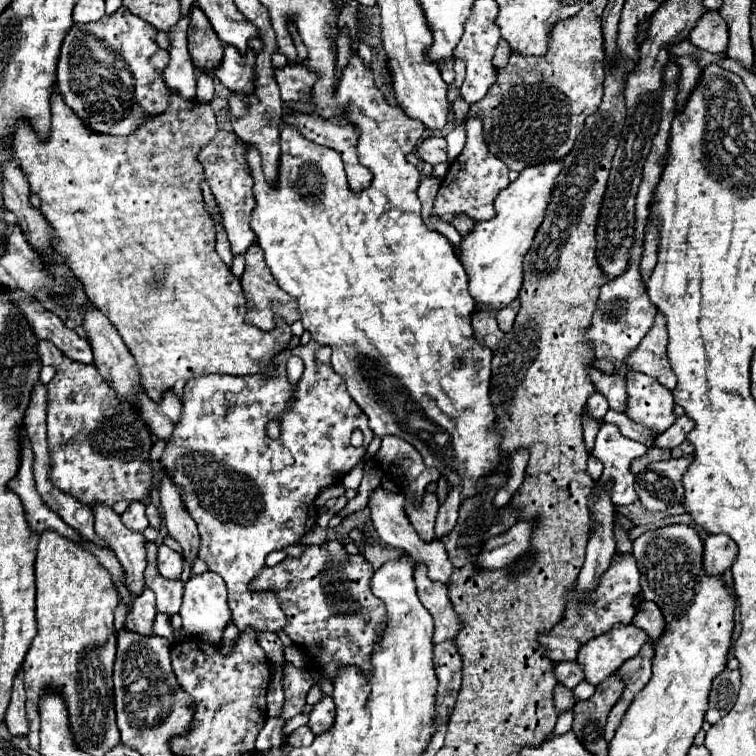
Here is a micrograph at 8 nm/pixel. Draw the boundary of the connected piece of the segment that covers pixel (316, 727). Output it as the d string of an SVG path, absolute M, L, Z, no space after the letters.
M323 695L319 703L313 705L311 713L309 713L309 729L319 735L319 733L325 733L331 723L335 719L335 705L333 705L333 699L329 695Z

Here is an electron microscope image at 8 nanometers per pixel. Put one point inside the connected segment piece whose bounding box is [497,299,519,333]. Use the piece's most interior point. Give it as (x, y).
(505, 317)

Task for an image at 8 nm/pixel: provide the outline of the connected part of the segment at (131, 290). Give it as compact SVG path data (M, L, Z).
M55 89L53 95L51 95L51 131L49 131L49 137L41 139L39 133L35 133L35 129L31 127L31 123L27 119L19 119L15 123L13 135L9 139L13 157L17 157L17 161L21 165L21 171L25 173L25 177L31 185L31 193L35 193L41 199L41 213L47 219L47 223L51 225L51 229L55 231L55 249L59 249L59 255L67 257L67 265L75 273L75 277L83 283L83 287L87 291L87 297L95 303L95 307L119 331L123 343L127 345L127 349L131 351L131 355L137 361L137 367L141 371L143 389L153 401L161 401L163 393L169 391L179 379L187 381L187 379L193 379L193 377L199 377L199 375L209 375L209 373L271 377L275 373L275 357L285 351L285 347L291 339L289 325L279 317L277 317L277 325L273 327L273 331L263 331L263 329L245 321L247 295L241 289L239 279L231 273L231 269L221 261L221 257L215 251L213 219L211 219L211 215L205 207L201 187L199 187L199 181L205 175L203 175L201 163L197 161L199 149L203 145L207 145L215 133L217 133L217 123L215 123L215 113L213 113L211 105L201 103L197 99L187 101L175 91L169 95L167 109L163 113L159 113L159 117L143 117L143 125L139 125L139 129L135 129L135 133L131 133L127 137L91 133L87 129L87 125L83 125L83 121L79 121L79 117L75 117L75 113L71 113L71 109L67 109L67 105L63 101L63 95L59 93L59 89Z

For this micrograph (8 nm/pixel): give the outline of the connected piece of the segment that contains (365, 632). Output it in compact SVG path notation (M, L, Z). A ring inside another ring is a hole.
M333 539L323 545L309 545L299 557L285 557L275 567L265 567L251 583L251 589L275 589L279 593L281 609L289 619L285 633L305 649L309 667L321 665L333 679L339 665L371 669L371 647L387 623L383 601L371 593L371 575L373 567L361 553L349 555Z

